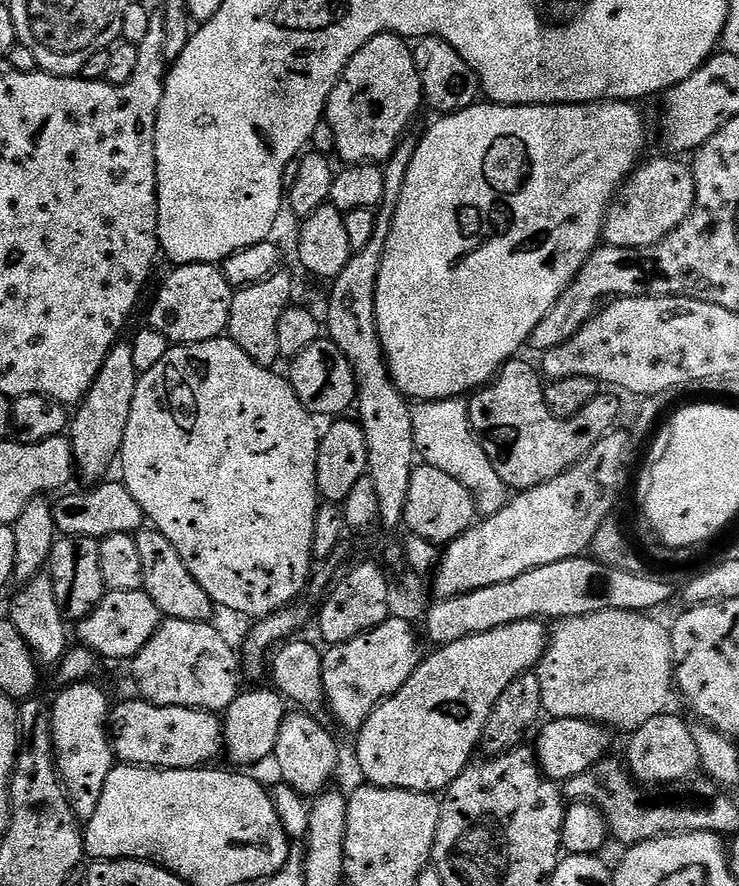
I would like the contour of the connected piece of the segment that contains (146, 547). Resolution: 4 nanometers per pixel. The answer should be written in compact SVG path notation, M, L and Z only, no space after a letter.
M145 526L135 533L138 542L138 555L142 562L143 591L154 598L154 606L158 606L161 617L182 622L209 623L213 619L214 605L210 594L194 582L194 574L186 570L186 562L182 562L178 550L174 550L174 542L151 526Z

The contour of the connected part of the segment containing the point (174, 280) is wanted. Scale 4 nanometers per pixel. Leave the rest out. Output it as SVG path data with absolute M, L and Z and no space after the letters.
M182 264L160 284L147 323L167 338L169 345L193 344L223 337L228 331L233 286L215 264Z

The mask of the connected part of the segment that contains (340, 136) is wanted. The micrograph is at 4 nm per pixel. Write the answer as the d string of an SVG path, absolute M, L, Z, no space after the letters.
M383 32L381 36L366 42L366 46L362 46L362 50L358 50L358 54L350 58L346 70L340 75L340 80L328 99L326 123L330 126L330 130L334 130L335 155L341 156L344 159L343 163L348 166L383 165L394 154L405 133L411 129L408 127L411 126L416 111L422 108L423 99L422 82L414 66L409 41L403 36L393 36L391 32Z

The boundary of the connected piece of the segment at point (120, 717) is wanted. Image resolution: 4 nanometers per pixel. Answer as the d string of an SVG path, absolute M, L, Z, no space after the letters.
M139 698L124 700L117 708L115 705L108 713L106 727L108 730L108 741L112 743L113 757L115 757L120 764L138 764L142 768L199 768L201 766L208 766L215 761L212 759L214 759L216 755L221 755L224 742L222 720L217 713L201 712L199 708L187 708L186 706L158 706L157 704L152 704L148 700L141 700Z

